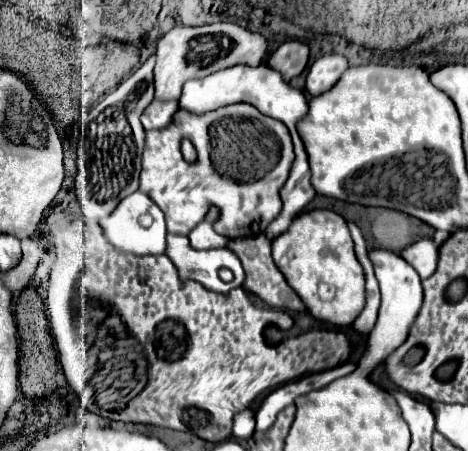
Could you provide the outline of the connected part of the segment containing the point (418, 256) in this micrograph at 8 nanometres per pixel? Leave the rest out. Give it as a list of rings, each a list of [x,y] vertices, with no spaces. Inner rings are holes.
[[[424,238],[424,240],[418,240],[418,242],[410,244],[408,248],[404,248],[404,250],[400,252],[400,256],[402,256],[406,262],[410,262],[410,264],[416,268],[416,272],[420,274],[420,278],[424,280],[424,278],[428,278],[428,276],[436,270],[438,246],[436,246],[432,240]]]

